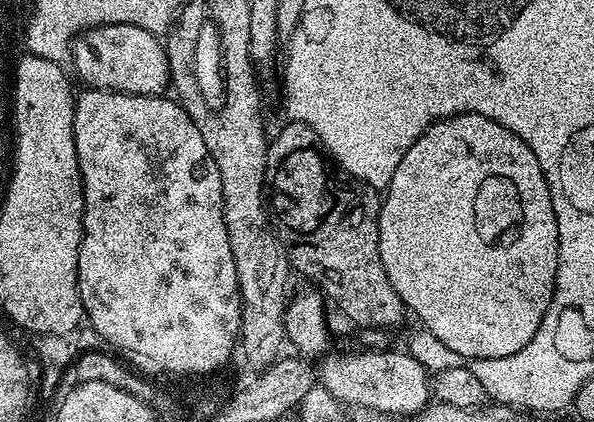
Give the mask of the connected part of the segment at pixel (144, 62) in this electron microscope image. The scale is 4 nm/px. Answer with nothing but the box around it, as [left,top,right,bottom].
[72,23,170,95]

